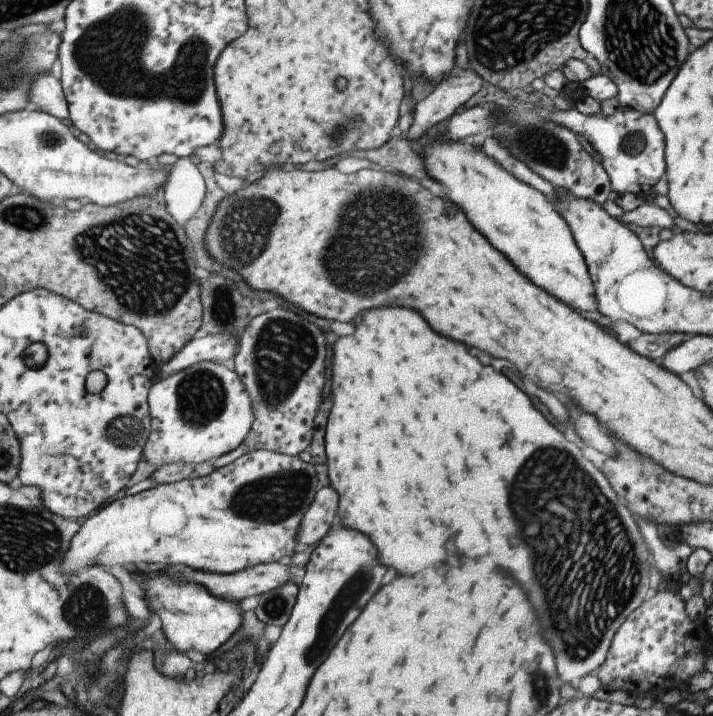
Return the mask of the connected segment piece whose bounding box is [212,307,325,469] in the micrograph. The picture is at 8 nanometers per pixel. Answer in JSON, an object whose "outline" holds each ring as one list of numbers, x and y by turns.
{"outline":[[277,307,247,324,236,349,232,371,245,387,254,419,239,446,212,459,212,468,228,465,251,451,275,451,297,457,311,444,312,422,325,384,323,333,302,316]]}

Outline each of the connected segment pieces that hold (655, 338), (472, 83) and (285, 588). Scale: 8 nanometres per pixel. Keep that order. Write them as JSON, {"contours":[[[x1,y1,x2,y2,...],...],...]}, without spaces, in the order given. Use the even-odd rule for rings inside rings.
{"contours":[[[685,333,679,334,641,334,637,340,629,340,627,346,645,356,645,358,653,358,659,360,663,358,671,348,675,348,677,344,683,342,687,338]],[[473,69,451,71,447,78,435,85,425,100,414,104,413,121,406,133,408,143,415,142,431,126,453,115,484,83]],[[287,581,284,585,267,593,261,593,253,614,263,624,282,627,287,622,297,593,298,586,293,581],[261,598,263,598,263,602,261,602]]]}

